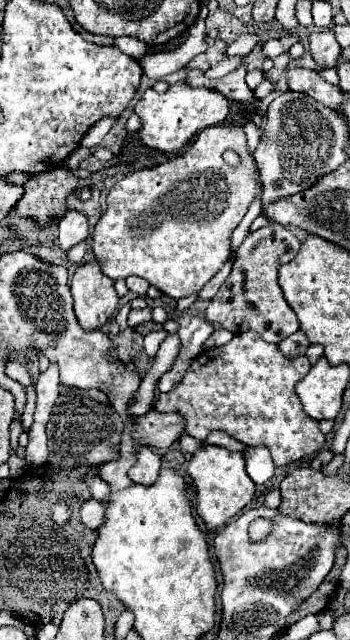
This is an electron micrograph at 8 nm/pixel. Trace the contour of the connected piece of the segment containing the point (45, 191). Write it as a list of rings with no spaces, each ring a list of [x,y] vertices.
[[[55,168],[31,176],[23,188],[27,196],[19,200],[17,214],[35,218],[45,226],[53,218],[61,218],[65,214],[65,198],[77,188],[77,178],[69,170]]]

